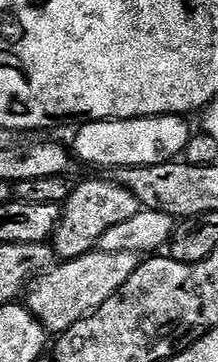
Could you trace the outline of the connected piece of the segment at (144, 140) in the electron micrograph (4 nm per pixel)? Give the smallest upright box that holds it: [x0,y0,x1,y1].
[71,116,191,168]

